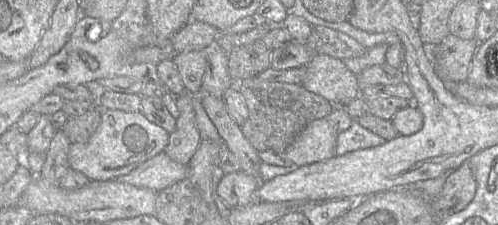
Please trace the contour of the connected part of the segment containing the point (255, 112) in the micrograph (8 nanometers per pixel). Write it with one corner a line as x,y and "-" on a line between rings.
256,76
235,83
249,113
246,122
240,127
244,136
258,152
272,150
284,153
310,122
326,118
333,110
332,102
308,91
301,84
263,80

